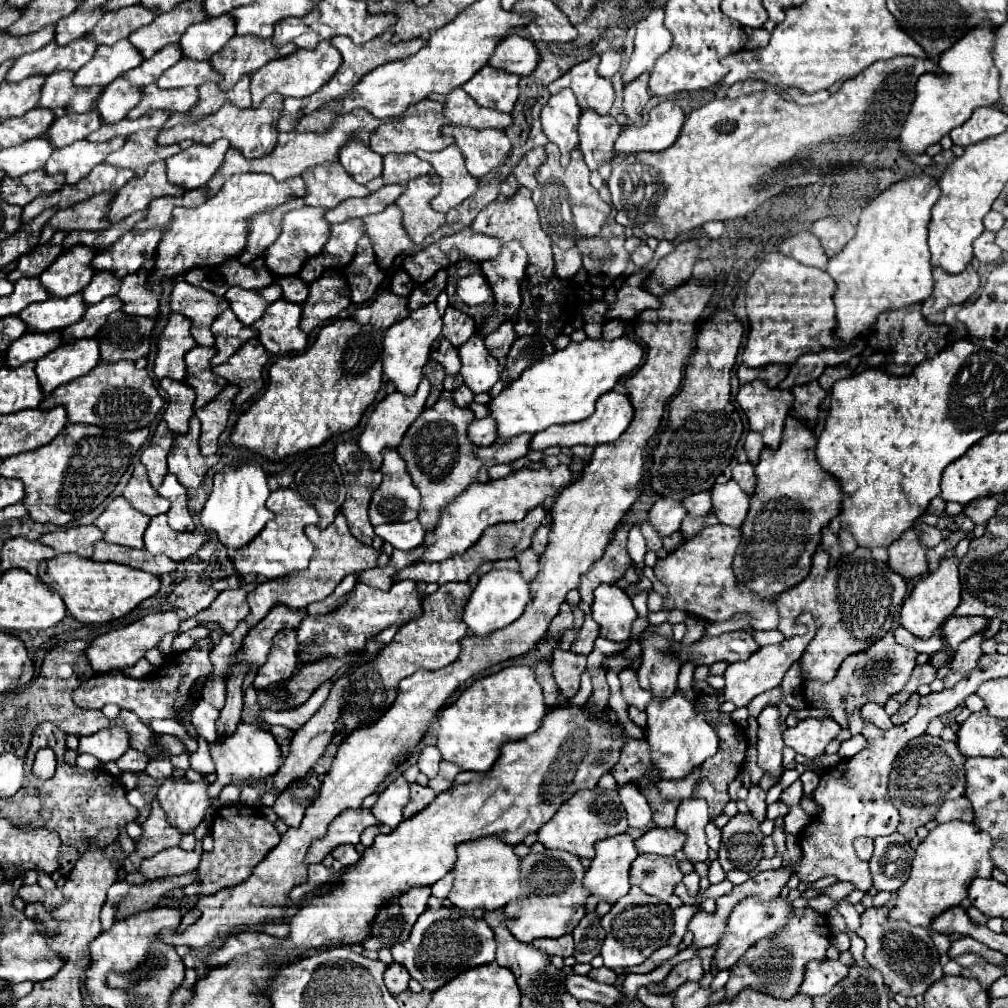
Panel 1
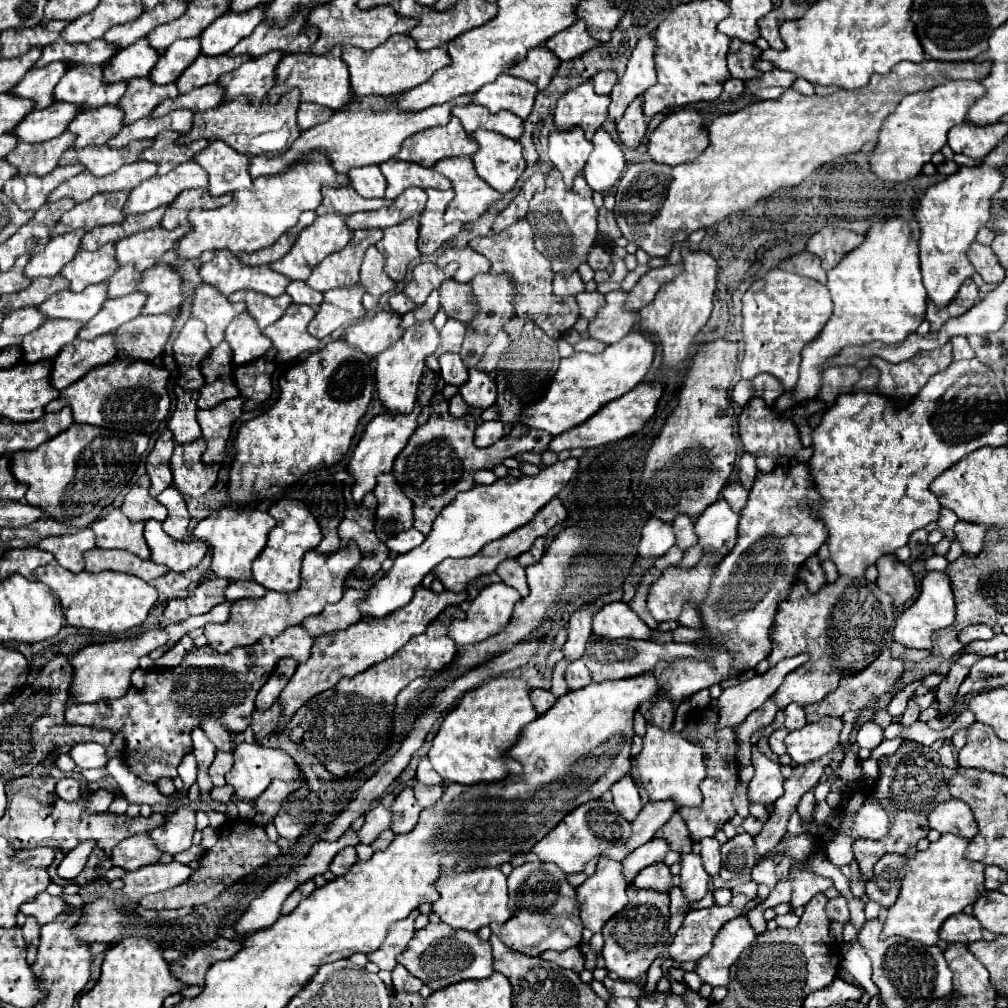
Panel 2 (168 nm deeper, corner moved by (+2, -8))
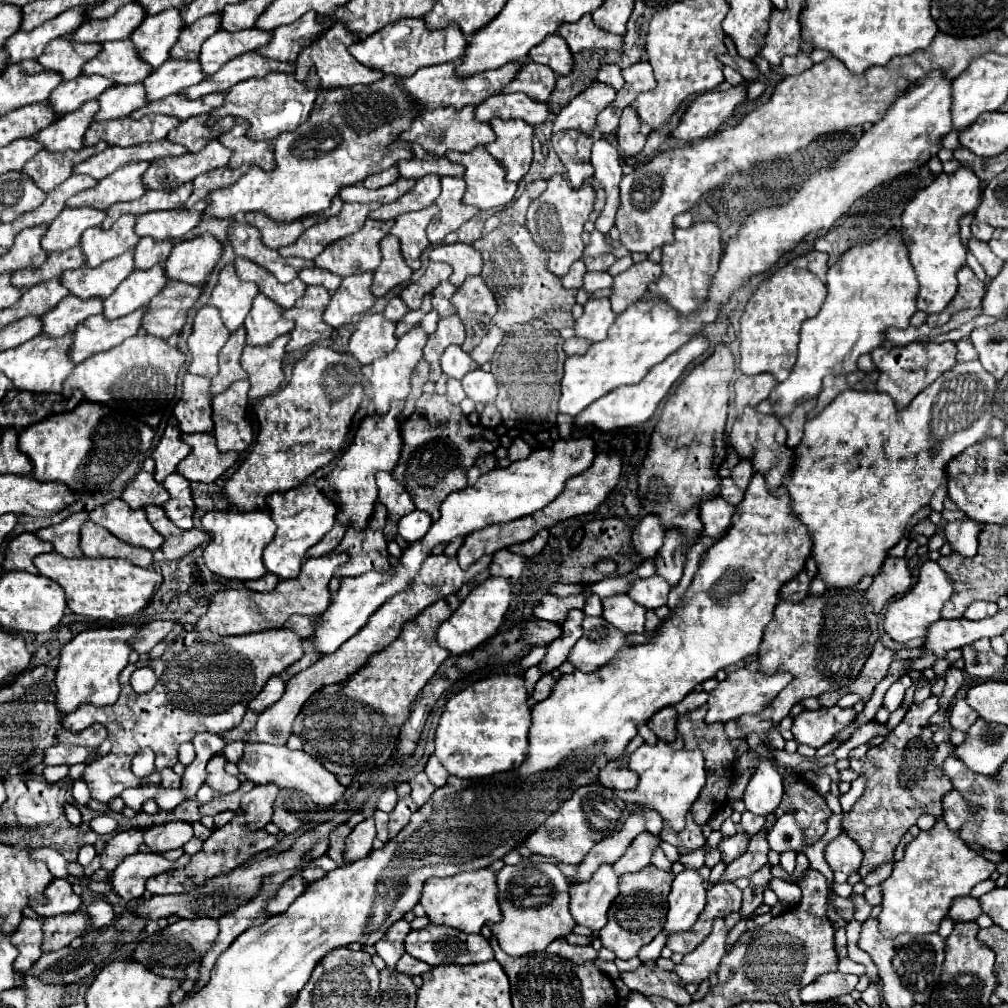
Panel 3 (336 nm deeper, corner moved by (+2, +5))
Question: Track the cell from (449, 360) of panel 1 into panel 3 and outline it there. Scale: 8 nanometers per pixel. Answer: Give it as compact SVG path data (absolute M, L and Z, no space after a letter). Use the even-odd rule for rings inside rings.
M448 346L442 354L442 370L444 374L456 378L456 380L462 380L468 372L476 370L478 364L470 358L470 354L466 354L460 346Z

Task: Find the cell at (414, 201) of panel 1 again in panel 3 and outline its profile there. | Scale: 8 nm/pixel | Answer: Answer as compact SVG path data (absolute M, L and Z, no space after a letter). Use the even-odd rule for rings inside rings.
M460 176L442 178L442 194L436 200L436 204L440 206L440 214L430 222L428 228L428 238L432 244L440 244L446 234L456 232L464 222L478 214L478 208L466 206L462 202L464 188L466 184Z

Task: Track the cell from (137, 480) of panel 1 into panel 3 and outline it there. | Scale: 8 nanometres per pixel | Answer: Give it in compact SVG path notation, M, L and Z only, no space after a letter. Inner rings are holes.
M146 458L142 470L122 492L122 500L134 510L144 508L148 504L162 506L168 500L166 488L154 480L154 460L152 458Z

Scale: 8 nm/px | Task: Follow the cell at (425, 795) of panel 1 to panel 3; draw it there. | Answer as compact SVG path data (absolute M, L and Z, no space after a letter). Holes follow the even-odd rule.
M400 798L394 812L390 814L390 822L388 822L388 830L390 830L390 838L394 838L410 820L412 812L416 812L416 806L412 802L412 798Z

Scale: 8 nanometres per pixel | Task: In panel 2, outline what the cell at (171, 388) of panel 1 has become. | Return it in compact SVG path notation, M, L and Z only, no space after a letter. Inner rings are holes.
M176 389L176 409L168 419L168 429L174 433L176 443L192 443L202 435L200 425L196 421L196 393Z

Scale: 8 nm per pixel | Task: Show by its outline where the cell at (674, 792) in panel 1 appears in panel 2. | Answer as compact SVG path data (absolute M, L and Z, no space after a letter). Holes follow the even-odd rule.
M672 799L666 801L648 801L640 811L638 819L632 823L632 837L628 839L628 849L634 851L636 847L644 845L654 837L654 833L672 817L676 811L676 803Z

